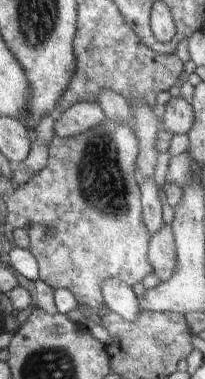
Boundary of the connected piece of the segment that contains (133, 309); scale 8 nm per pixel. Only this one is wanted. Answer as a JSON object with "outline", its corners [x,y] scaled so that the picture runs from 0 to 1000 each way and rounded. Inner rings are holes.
{"outline":[[[571,734],[502,739],[493,768],[517,807],[600,842],[649,847],[683,823],[673,781],[644,768],[644,757],[595,739]]]}

